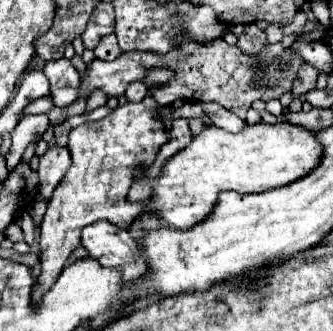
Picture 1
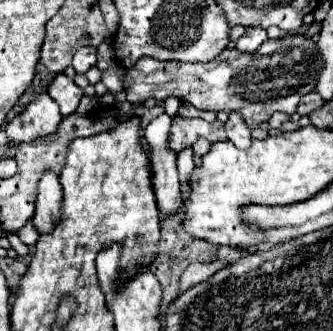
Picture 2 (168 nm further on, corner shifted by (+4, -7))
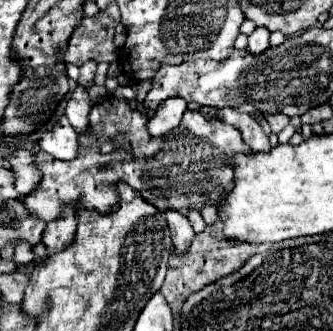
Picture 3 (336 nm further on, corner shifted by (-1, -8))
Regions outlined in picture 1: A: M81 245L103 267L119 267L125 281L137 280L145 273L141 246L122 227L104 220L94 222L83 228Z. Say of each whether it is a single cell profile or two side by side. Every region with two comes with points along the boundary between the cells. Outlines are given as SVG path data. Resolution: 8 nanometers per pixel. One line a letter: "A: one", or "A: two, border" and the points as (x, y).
A: one

